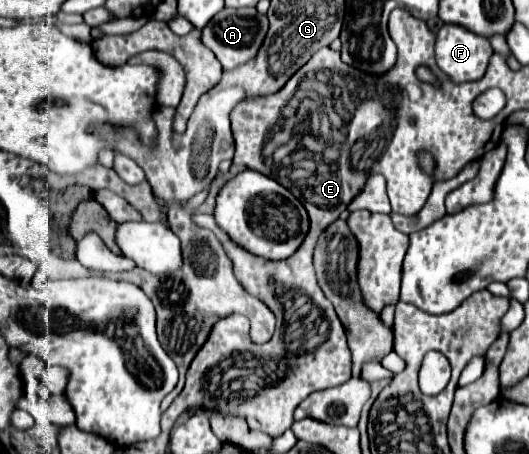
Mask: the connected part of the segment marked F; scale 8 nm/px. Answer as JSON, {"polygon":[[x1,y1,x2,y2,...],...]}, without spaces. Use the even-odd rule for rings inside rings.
{"polygon":[[443,24,437,32,437,66,455,82,479,80,489,64,493,49,489,41,463,26]]}

